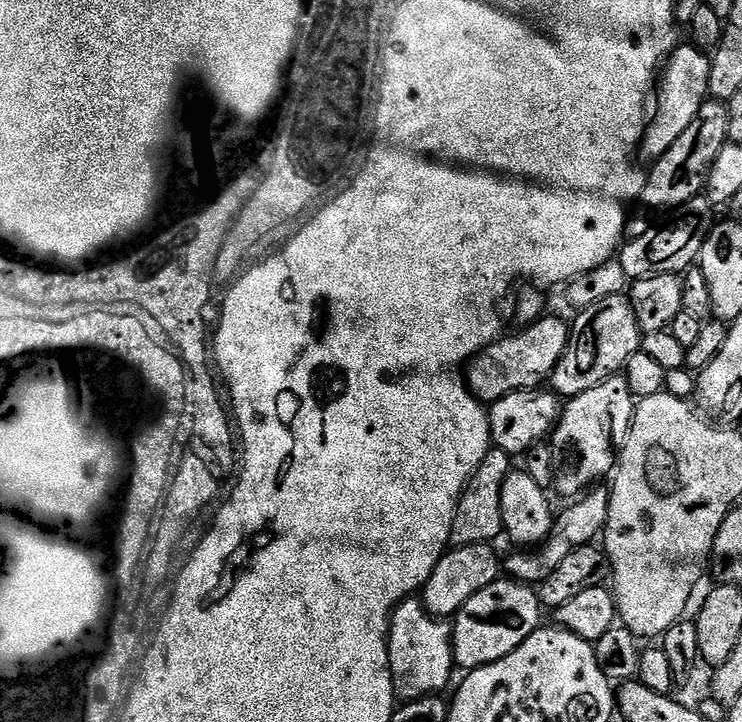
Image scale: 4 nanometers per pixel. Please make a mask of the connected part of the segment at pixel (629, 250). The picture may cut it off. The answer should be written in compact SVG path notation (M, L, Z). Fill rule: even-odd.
M701 194L683 204L681 208L671 209L657 228L656 225L650 226L646 234L631 237L618 252L620 268L628 275L627 279L633 281L667 272L677 274L687 272L697 263L702 246L712 230L714 223L712 212L714 206L709 202L707 195Z

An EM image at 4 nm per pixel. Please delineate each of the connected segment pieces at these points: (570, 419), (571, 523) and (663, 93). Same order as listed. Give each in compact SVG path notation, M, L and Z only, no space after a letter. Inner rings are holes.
M617 374L604 380L593 389L569 399L563 405L560 419L551 433L550 440L555 451L568 464L580 464L564 472L564 484L575 494L591 489L605 476L613 475L618 453L632 425L634 397L625 377Z
M596 486L591 490L585 491L579 497L577 504L572 504L564 513L557 515L552 524L552 531L547 539L539 545L535 550L512 550L502 564L503 571L507 573L513 580L520 581L521 584L529 586L539 585L554 570L558 570L561 562L574 554L574 550L591 545L592 540L601 535L604 530L604 523L608 517L608 507L610 506L610 498L608 497L609 489L604 486Z
M691 42L681 43L668 56L658 77L658 87L654 92L654 112L656 117L647 121L642 141L642 152L649 156L649 161L656 161L678 137L694 122L698 110L705 100L709 99L708 83L710 82L710 66L712 61L709 53L703 48L696 47Z

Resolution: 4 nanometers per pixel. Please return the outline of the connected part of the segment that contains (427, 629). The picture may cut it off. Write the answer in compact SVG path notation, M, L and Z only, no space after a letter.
M422 599L403 600L389 620L388 657L397 701L409 702L441 693L455 669L451 625L441 617L432 616Z

